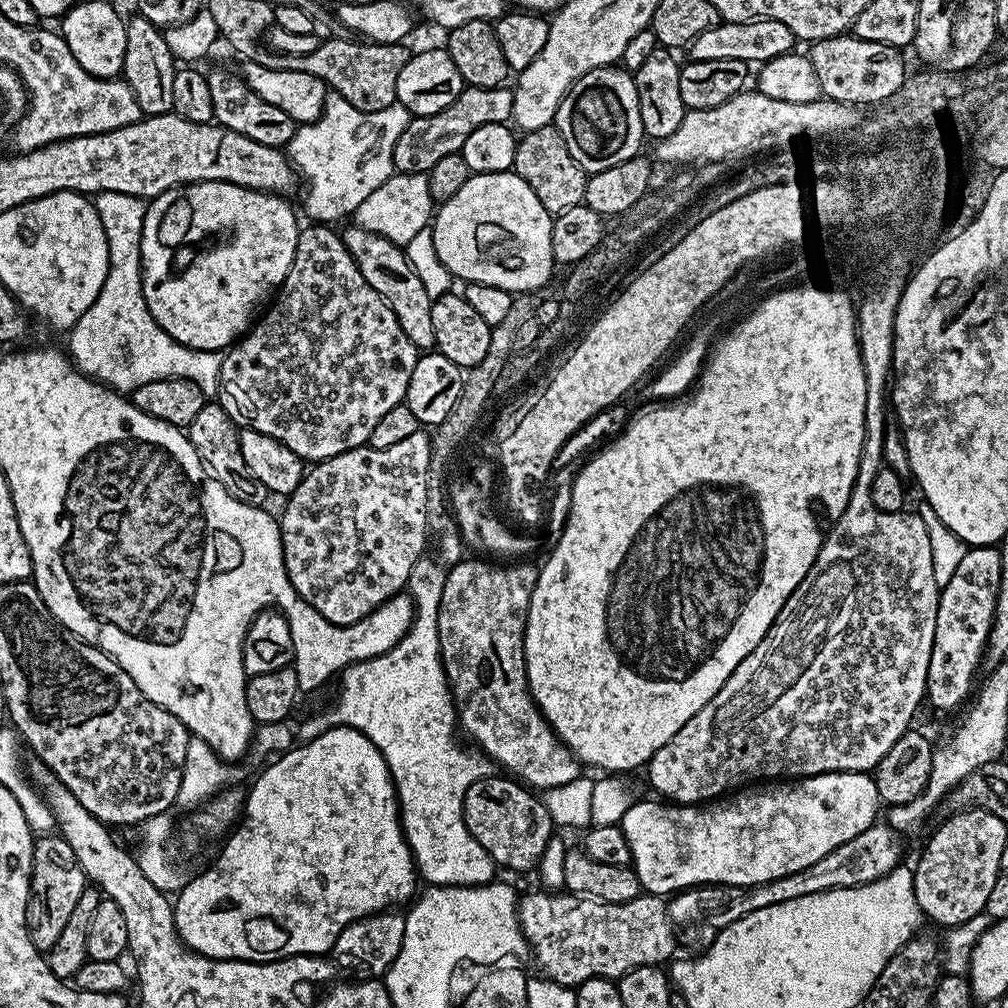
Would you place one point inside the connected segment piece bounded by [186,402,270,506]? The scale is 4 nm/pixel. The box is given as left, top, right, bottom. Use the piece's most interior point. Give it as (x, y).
(213, 433)

